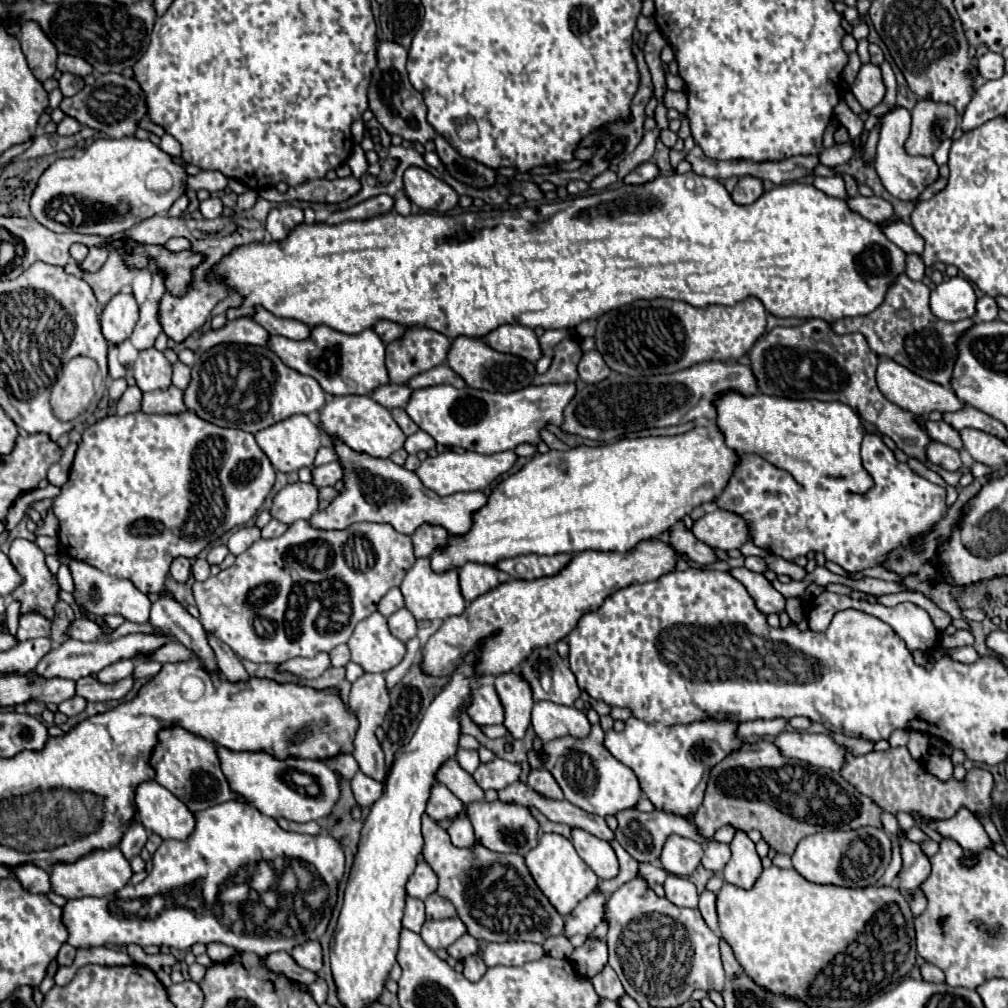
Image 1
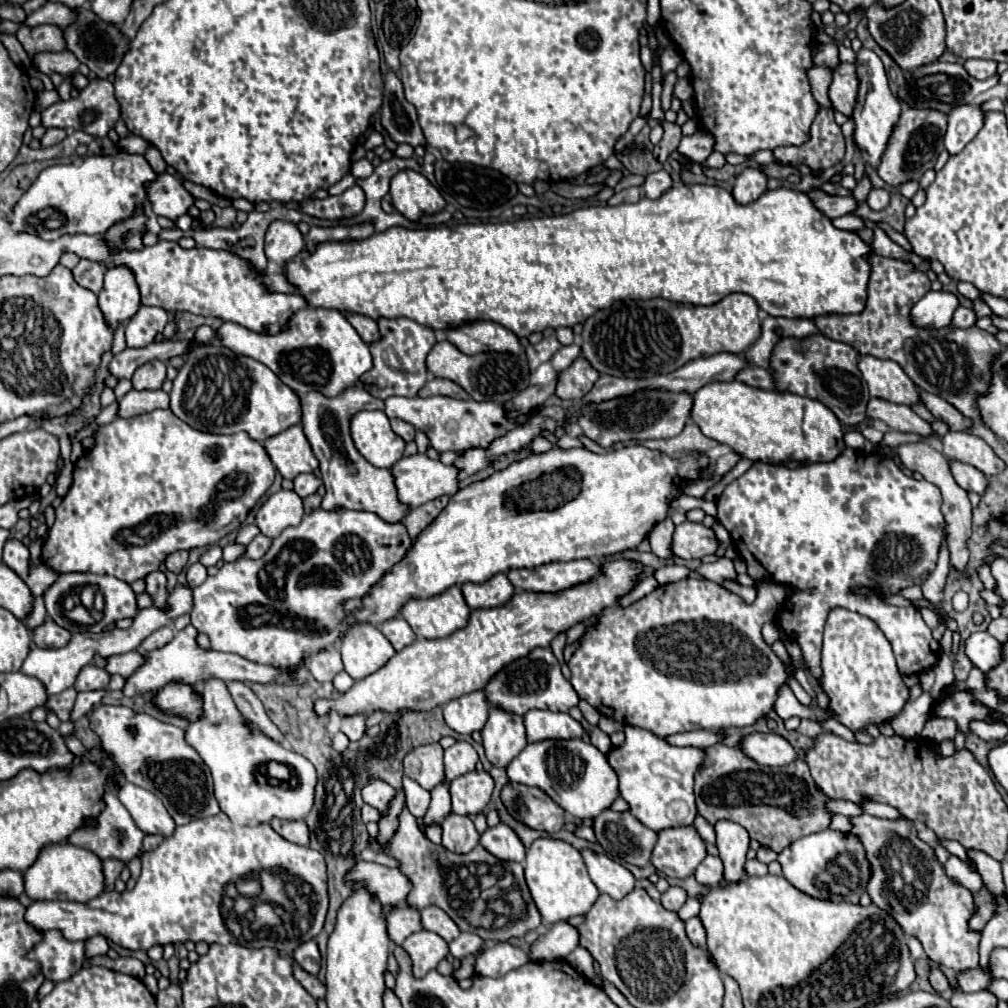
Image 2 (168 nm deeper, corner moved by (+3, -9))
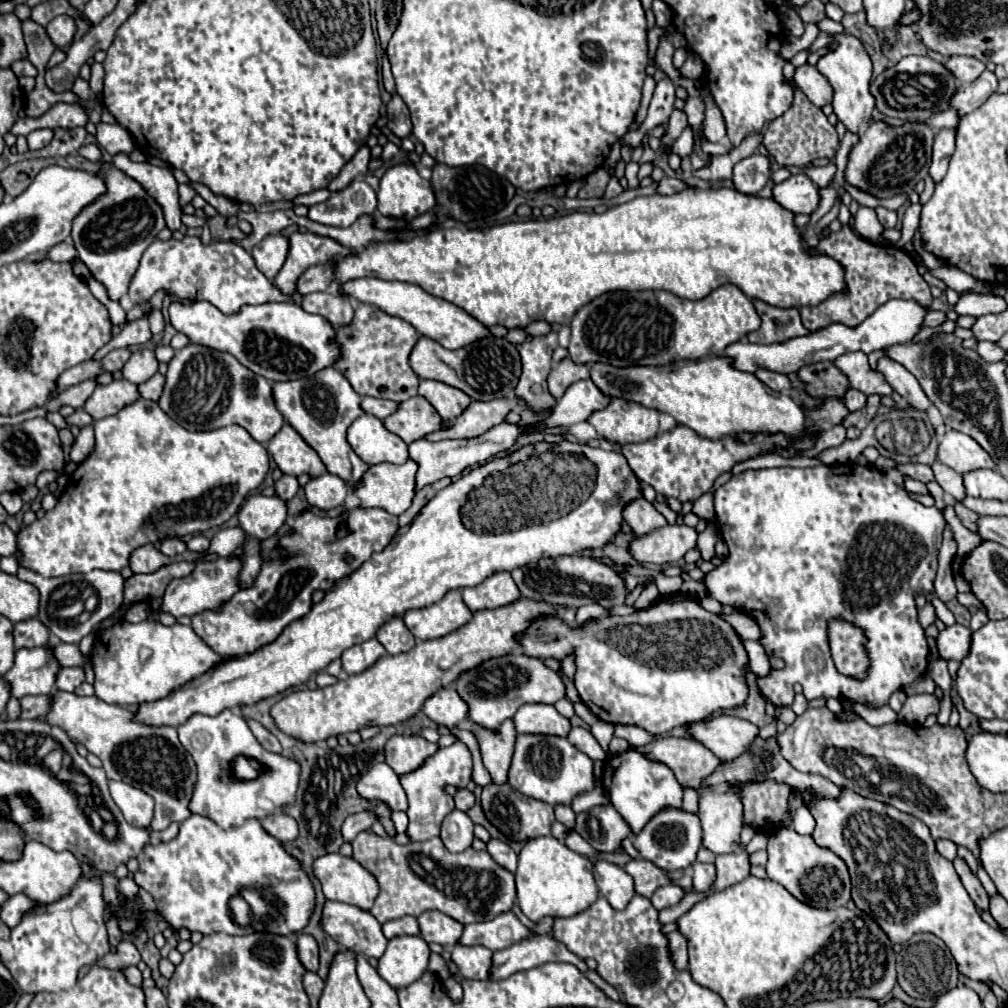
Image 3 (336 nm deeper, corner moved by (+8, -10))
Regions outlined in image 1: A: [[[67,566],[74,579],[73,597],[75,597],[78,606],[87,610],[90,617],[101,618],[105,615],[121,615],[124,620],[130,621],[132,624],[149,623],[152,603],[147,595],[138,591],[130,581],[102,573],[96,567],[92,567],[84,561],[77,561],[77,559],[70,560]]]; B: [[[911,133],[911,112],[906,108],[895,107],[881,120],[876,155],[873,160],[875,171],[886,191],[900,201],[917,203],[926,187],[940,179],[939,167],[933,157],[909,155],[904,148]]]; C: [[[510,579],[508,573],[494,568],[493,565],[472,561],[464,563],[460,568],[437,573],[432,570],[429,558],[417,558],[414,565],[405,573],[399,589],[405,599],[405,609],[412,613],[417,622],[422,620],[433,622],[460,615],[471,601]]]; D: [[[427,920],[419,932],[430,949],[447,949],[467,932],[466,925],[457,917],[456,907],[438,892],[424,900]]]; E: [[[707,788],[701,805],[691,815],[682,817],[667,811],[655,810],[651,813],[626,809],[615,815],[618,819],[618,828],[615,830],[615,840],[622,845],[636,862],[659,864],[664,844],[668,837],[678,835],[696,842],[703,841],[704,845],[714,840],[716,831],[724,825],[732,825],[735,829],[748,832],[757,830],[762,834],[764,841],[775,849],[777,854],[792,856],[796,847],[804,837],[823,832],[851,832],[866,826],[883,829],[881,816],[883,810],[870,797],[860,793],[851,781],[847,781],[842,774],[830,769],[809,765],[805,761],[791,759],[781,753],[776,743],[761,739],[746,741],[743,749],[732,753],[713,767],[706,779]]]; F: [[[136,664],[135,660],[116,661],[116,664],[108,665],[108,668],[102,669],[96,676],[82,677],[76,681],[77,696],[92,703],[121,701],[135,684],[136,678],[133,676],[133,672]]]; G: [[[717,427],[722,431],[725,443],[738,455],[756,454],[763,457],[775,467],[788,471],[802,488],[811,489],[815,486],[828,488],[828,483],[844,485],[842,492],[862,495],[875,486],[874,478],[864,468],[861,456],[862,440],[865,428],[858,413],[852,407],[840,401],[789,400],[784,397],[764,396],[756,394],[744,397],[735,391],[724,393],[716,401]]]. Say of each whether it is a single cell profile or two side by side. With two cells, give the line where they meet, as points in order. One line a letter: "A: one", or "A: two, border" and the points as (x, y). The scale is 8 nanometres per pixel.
A: one
B: one
C: two, border (457, 568), (461, 596), (467, 603)
D: two, border (456, 916), (441, 918), (427, 920)
E: two, border (685, 817), (695, 829), (700, 839)
F: two, border (96, 676), (98, 680), (104, 683), (111, 683), (126, 676), (132, 676)
G: one

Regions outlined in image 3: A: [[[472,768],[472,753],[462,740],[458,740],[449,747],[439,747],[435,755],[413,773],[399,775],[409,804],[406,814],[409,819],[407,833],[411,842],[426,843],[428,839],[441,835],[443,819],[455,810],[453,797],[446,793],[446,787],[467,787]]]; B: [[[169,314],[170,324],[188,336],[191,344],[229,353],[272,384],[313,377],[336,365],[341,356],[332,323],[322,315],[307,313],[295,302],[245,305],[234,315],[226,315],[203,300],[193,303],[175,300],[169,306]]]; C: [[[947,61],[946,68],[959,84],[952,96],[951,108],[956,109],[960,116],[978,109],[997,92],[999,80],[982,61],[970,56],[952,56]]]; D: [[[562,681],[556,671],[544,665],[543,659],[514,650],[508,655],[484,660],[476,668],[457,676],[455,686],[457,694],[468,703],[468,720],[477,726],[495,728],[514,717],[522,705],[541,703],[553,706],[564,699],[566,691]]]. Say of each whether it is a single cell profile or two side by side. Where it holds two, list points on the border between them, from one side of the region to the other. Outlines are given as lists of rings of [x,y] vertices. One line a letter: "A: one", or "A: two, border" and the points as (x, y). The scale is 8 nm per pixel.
A: one
B: one
C: two, border (986, 70), (973, 81), (959, 86)
D: one

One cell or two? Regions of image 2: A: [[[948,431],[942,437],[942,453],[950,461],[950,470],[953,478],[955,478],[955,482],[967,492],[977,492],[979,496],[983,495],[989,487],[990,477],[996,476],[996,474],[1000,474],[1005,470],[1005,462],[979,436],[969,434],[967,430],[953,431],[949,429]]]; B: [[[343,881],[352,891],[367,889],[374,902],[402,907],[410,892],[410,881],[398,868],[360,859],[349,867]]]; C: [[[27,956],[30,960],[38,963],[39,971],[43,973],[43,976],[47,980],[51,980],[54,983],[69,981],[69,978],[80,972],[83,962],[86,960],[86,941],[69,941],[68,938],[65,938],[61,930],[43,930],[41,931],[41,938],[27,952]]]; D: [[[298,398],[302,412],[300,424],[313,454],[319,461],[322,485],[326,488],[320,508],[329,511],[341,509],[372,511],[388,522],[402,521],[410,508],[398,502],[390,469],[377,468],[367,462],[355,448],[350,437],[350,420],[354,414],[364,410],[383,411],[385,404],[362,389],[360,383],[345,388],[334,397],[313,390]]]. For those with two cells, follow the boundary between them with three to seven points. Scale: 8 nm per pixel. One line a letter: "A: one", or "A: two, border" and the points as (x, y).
A: two, border (950, 461), (963, 461), (974, 465), (989, 477)
B: one
C: one
D: one

